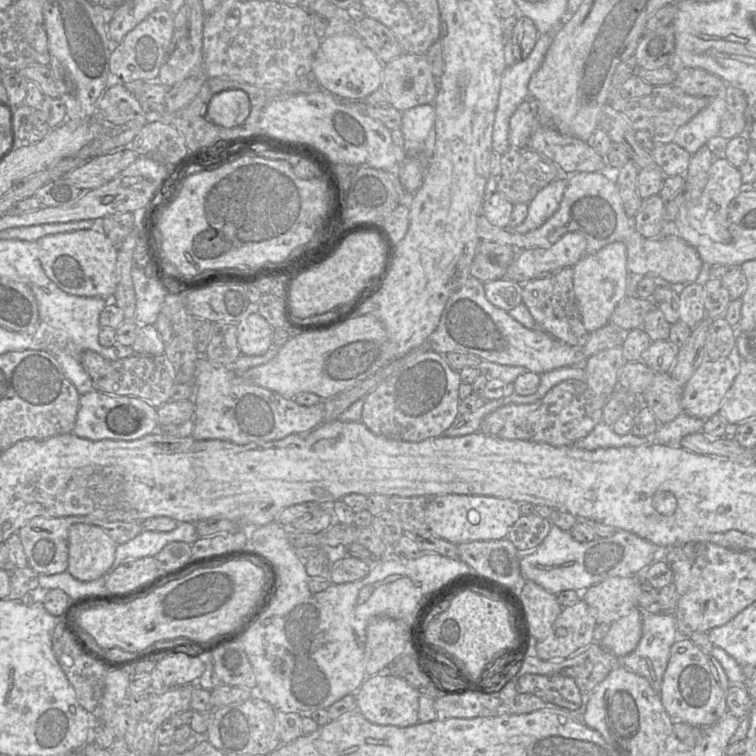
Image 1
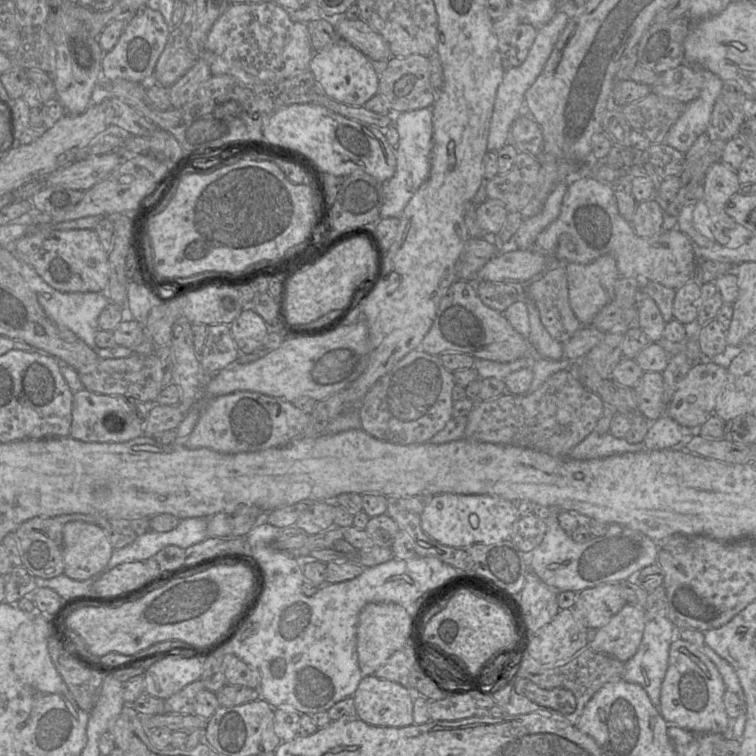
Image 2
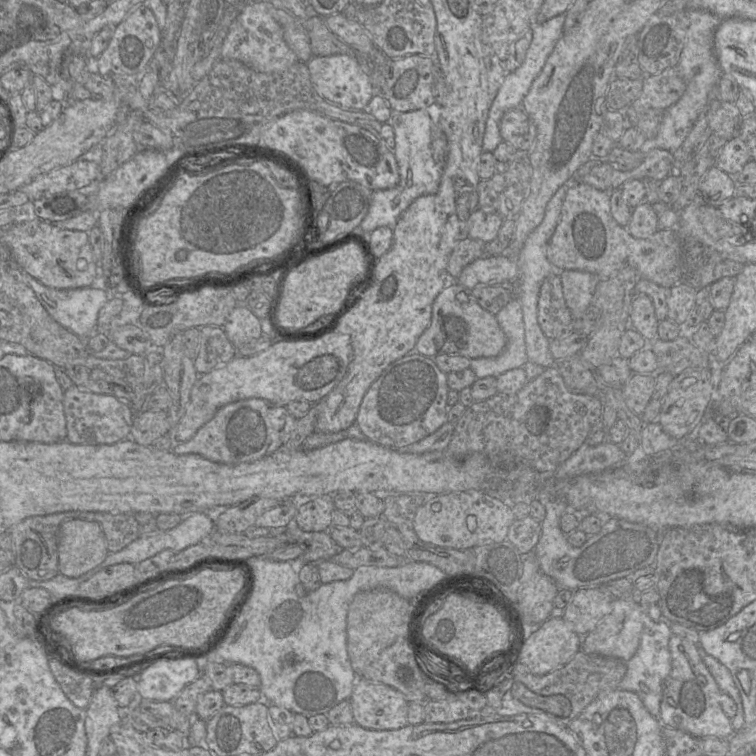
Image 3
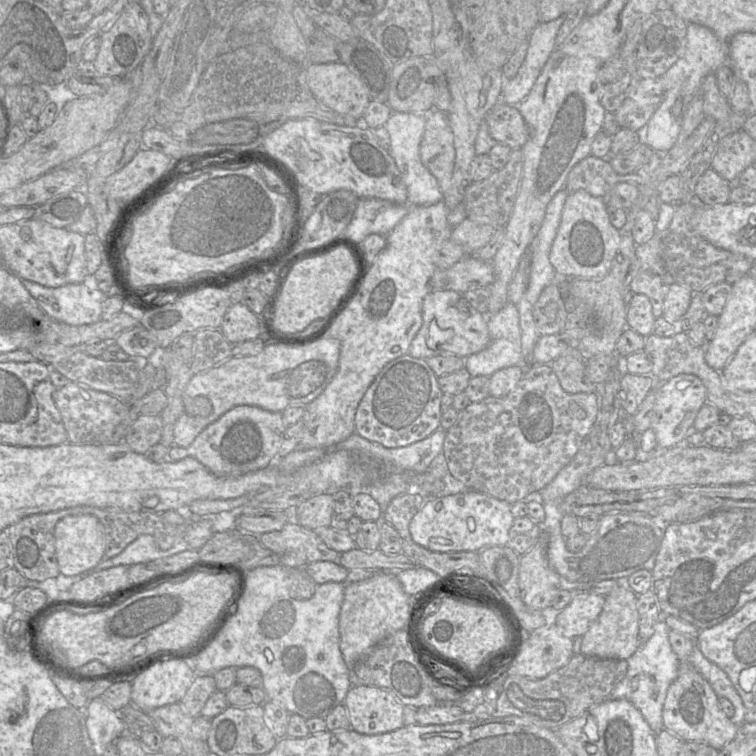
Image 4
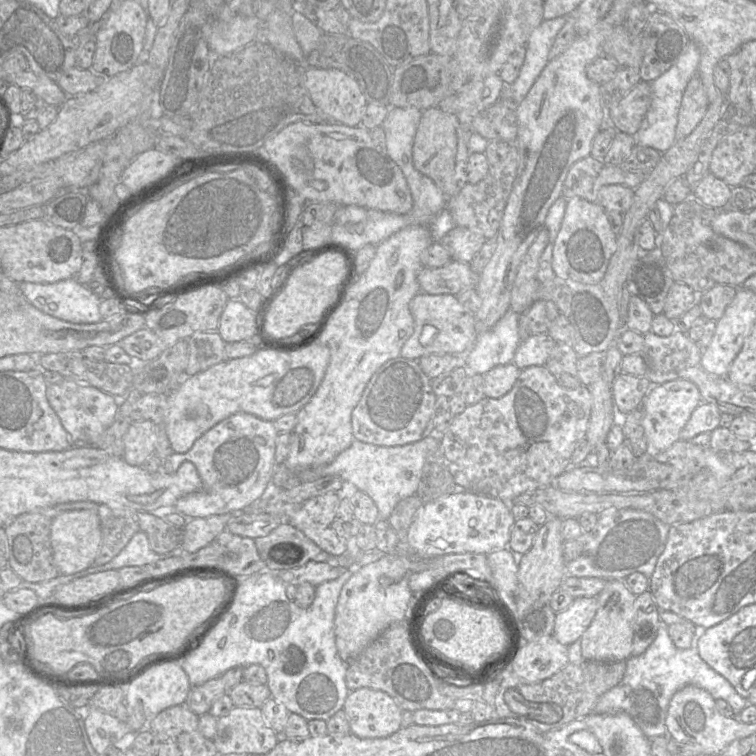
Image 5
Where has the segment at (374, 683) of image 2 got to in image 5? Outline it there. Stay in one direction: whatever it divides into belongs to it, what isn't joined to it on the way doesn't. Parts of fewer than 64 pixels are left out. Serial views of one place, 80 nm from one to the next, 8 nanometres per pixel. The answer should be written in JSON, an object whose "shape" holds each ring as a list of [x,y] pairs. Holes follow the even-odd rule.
{"shape":[[[359,688],[350,691],[343,710],[350,732],[359,738],[384,738],[401,729],[403,710],[381,690]]]}

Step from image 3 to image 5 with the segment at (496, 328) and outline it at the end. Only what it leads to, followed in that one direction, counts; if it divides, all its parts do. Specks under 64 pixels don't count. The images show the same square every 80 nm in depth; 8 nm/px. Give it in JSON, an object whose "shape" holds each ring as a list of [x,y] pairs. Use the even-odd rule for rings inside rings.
{"shape":[[[419,292],[409,303],[414,320],[414,331],[401,348],[400,356],[419,359],[430,354],[469,352],[477,339],[474,313],[465,309],[455,295],[431,295]]]}

